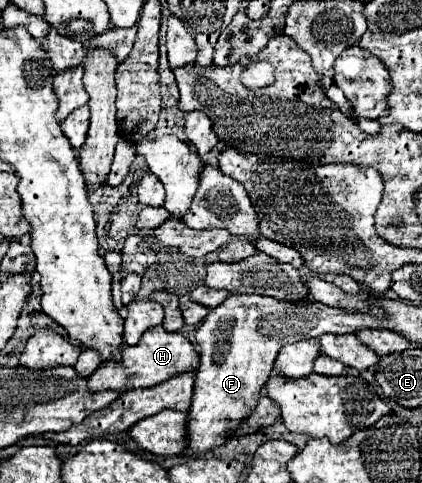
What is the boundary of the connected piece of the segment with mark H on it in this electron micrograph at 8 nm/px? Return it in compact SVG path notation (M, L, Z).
M155 326L153 330L147 330L141 336L141 342L137 346L123 346L123 360L121 362L105 362L101 364L91 376L89 376L89 390L91 392L103 392L103 390L113 390L113 392L129 392L135 388L151 388L157 386L177 374L183 372L195 372L199 366L199 354L195 352L193 344L181 336L181 334L171 334L163 326Z

